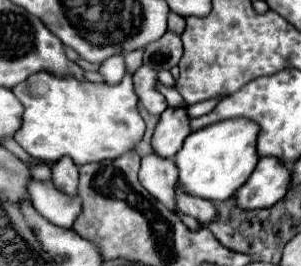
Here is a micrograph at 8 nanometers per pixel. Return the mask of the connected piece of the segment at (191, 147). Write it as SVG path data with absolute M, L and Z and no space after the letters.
M225 119L213 123L207 129L193 131L181 151L175 157L179 169L179 185L189 195L197 195L209 201L225 201L237 193L237 189L251 177L259 155L257 155L257 133L259 127L251 119Z

